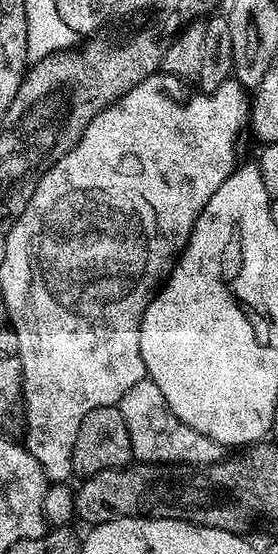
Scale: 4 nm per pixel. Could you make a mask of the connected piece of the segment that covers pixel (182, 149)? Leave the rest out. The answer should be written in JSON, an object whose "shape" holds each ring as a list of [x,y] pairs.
{"shape":[[[156,75],[148,76],[139,86],[127,90],[127,94],[120,96],[111,106],[107,106],[83,130],[79,142],[69,152],[59,158],[45,171],[39,178],[35,186],[35,194],[31,194],[31,202],[19,214],[23,218],[23,224],[31,224],[35,244],[39,248],[55,248],[57,252],[57,274],[59,280],[61,276],[65,278],[65,296],[55,304],[55,320],[39,320],[39,324],[29,320],[29,324],[19,324],[19,350],[17,355],[21,357],[23,366],[23,394],[25,395],[25,431],[23,433],[23,443],[29,452],[39,462],[39,466],[45,471],[46,477],[53,482],[65,482],[73,476],[73,450],[77,446],[77,436],[81,432],[81,423],[87,414],[98,410],[109,410],[114,406],[120,405],[123,394],[135,386],[135,382],[146,379],[145,367],[143,366],[143,354],[139,350],[139,334],[141,333],[141,319],[147,310],[147,306],[157,295],[158,288],[169,279],[169,273],[177,265],[177,260],[181,257],[181,252],[187,246],[191,238],[191,230],[207,202],[211,202],[211,194],[227,182],[227,178],[238,167],[237,160],[237,139],[241,136],[241,131],[246,131],[249,122],[249,109],[251,107],[251,96],[236,78],[231,78],[223,82],[223,86],[216,88],[214,92],[208,94],[196,94],[190,98],[186,104],[180,104],[177,100],[172,100],[167,93],[161,89],[161,84],[157,81]]]}

